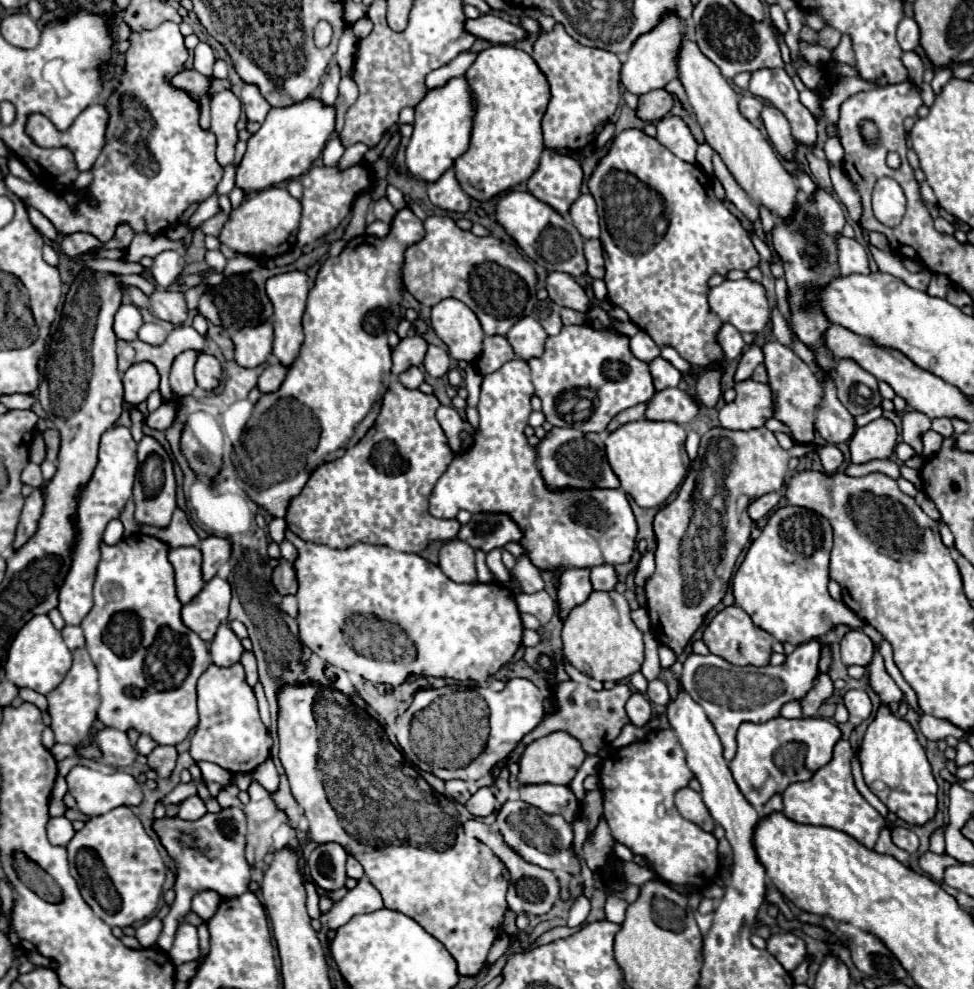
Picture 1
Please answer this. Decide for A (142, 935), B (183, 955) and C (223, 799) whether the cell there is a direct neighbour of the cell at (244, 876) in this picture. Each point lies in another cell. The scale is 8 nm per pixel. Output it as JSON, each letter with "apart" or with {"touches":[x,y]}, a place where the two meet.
{"A":{"touches":[159,933]},"B":{"touches":[174,937]},"C":{"touches":[232,807]}}

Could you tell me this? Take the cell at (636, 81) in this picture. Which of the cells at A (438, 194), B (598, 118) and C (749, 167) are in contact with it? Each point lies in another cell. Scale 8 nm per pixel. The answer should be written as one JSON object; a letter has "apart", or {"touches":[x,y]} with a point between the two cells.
{"A":"apart","B":{"touches":[620,69]},"C":{"touches":[679,50]}}

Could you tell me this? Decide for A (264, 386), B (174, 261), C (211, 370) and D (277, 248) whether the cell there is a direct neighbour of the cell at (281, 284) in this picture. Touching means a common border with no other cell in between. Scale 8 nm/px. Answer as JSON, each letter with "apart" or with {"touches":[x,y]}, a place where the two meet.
{"A":{"touches":[280,363]},"B":"apart","C":"apart","D":"apart"}

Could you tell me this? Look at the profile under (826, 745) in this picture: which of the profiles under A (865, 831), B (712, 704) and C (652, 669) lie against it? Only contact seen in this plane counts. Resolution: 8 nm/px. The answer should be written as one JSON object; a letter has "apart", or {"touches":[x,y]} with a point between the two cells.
{"A":{"touches":[816,770]},"B":{"touches":[738,728]},"C":"apart"}

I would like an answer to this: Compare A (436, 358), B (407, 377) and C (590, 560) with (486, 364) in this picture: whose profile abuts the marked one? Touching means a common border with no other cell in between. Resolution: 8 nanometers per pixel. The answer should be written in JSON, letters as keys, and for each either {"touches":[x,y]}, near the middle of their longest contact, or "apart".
{"A":"apart","B":"apart","C":{"touches":[500,367]}}

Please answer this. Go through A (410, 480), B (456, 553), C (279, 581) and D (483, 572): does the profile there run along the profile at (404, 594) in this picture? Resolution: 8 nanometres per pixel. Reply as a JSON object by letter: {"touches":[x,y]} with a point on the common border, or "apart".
{"A":{"touches":[351,545]},"B":{"touches":[452,579]},"C":{"touches":[296,578]},"D":{"touches":[486,583]}}

